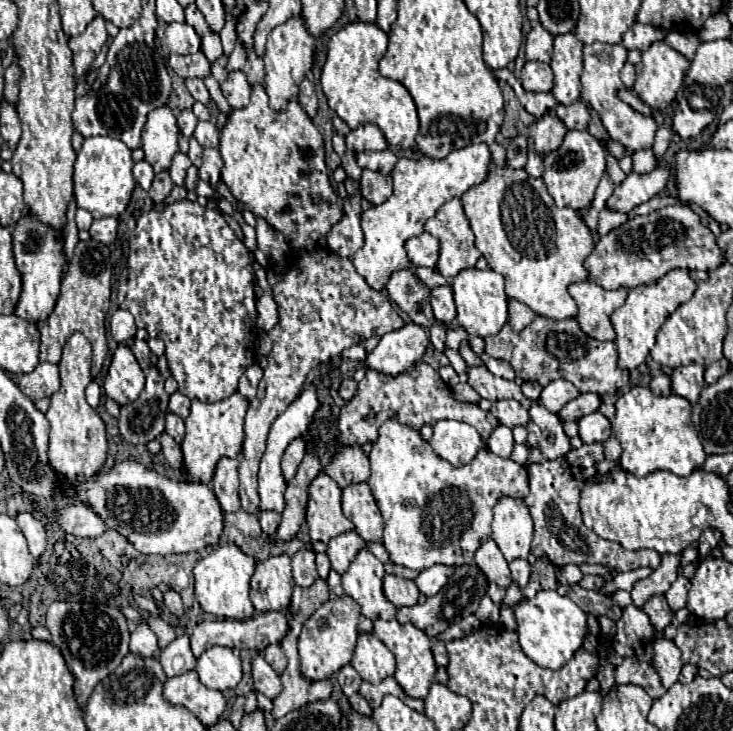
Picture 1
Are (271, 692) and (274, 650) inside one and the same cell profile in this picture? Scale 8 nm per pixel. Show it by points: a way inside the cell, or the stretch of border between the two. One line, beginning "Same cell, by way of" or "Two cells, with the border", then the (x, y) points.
Two cells, with the border (262, 652), (263, 657), (266, 659), (266, 662), (268, 662), (268, 664), (270, 664), (270, 666), (272, 666), (272, 668), (279, 675), (281, 675)

